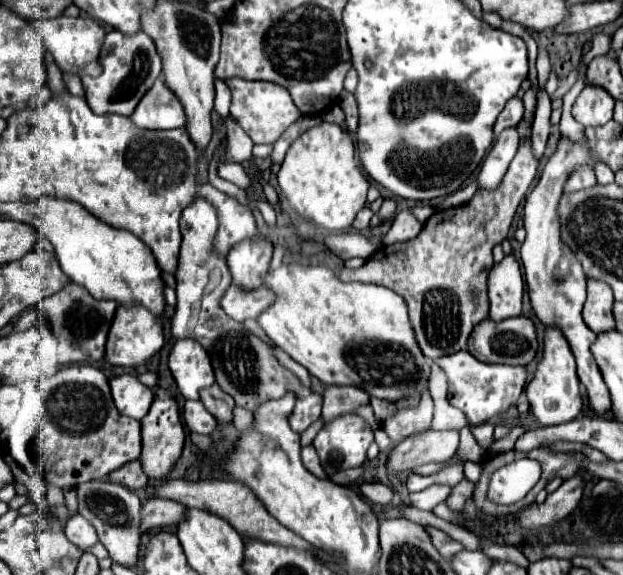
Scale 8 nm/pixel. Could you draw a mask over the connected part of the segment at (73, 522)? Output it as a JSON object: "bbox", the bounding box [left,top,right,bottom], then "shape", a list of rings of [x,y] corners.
{"bbox":[65,514,99,550],"shape":[[[75,514],[75,516],[65,524],[65,534],[67,534],[67,538],[69,538],[75,546],[79,546],[81,550],[87,550],[89,546],[93,546],[93,544],[99,542],[95,528],[93,528],[81,514]]]}

